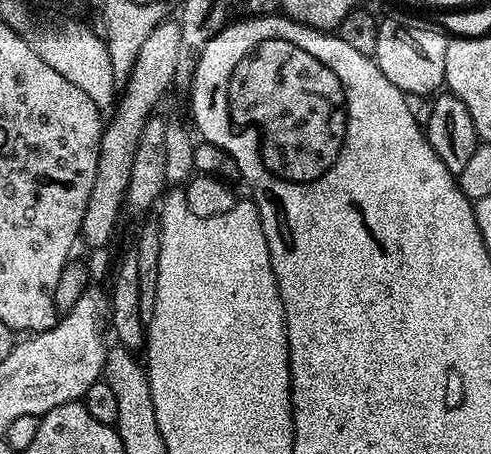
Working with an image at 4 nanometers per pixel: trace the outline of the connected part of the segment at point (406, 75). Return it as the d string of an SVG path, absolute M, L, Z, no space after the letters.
M379 21L377 47L373 54L376 67L404 95L412 98L423 97L426 93L435 95L445 85L445 51L448 38L434 33L431 29L422 29L419 25L406 25L403 21Z

